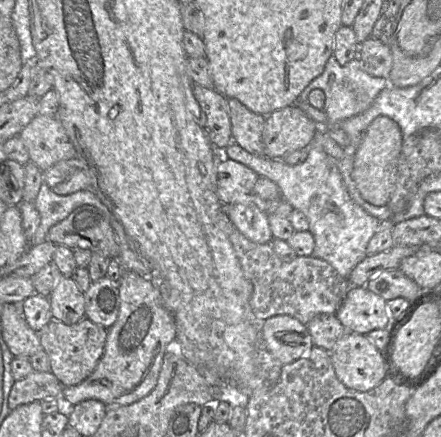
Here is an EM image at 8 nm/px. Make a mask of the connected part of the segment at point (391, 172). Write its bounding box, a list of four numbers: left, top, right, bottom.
[352,116,403,206]

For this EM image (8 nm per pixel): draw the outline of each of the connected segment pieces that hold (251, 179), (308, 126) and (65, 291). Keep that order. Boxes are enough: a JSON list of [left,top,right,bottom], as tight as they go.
[[217,153,258,205],[262,105,317,159],[48,276,85,325]]

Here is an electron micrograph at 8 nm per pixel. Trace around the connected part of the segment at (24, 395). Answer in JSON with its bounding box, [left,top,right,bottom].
[9,371,64,411]

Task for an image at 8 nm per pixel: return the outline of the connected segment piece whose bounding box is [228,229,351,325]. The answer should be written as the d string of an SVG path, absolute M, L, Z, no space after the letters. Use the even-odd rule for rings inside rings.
M232 229L228 237L245 278L253 285L250 306L260 321L275 315L290 315L306 325L318 314L335 314L351 287L325 260L297 255L290 262L283 262L269 243L252 242L237 229Z

